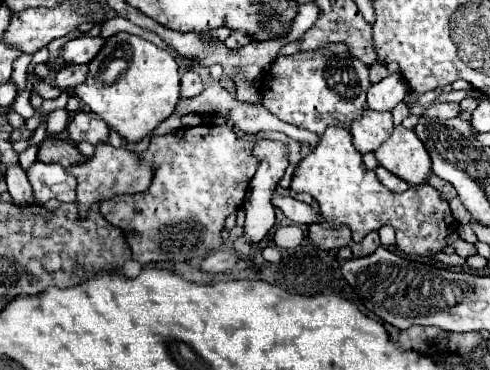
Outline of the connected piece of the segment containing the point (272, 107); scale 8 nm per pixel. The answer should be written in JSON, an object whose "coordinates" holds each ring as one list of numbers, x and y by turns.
{"coordinates":[[331,43,315,51,279,55,269,73,261,79,259,91,265,107,281,121,321,135,325,127,347,127,353,117,361,115,369,85,369,67,359,59,349,57,347,45]]}

